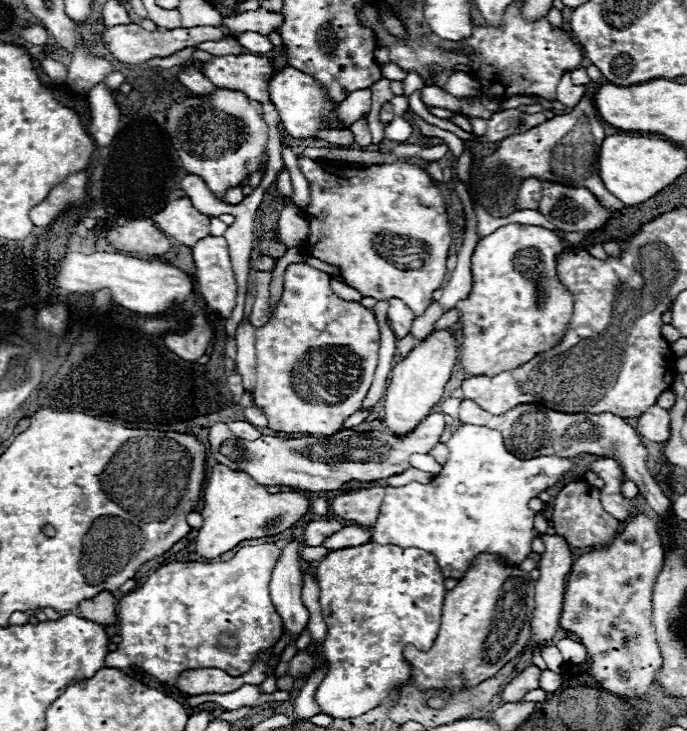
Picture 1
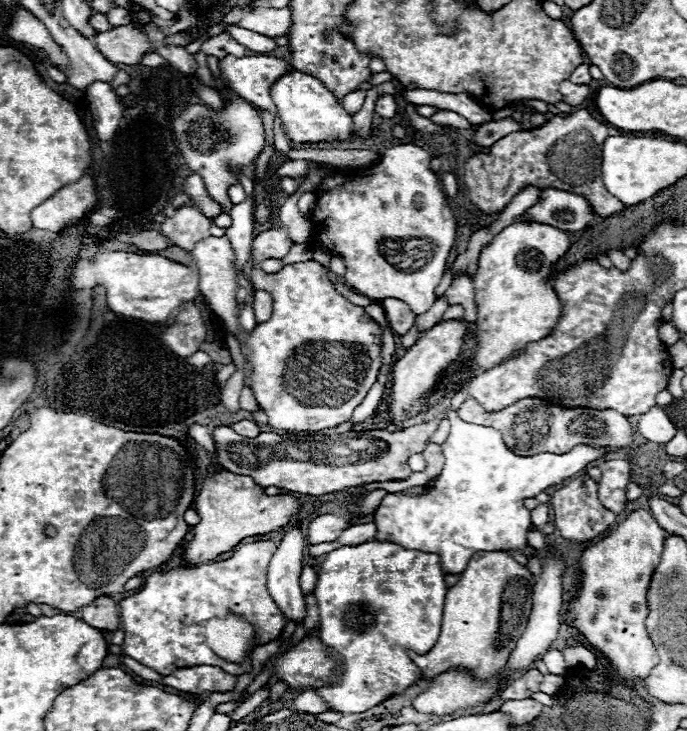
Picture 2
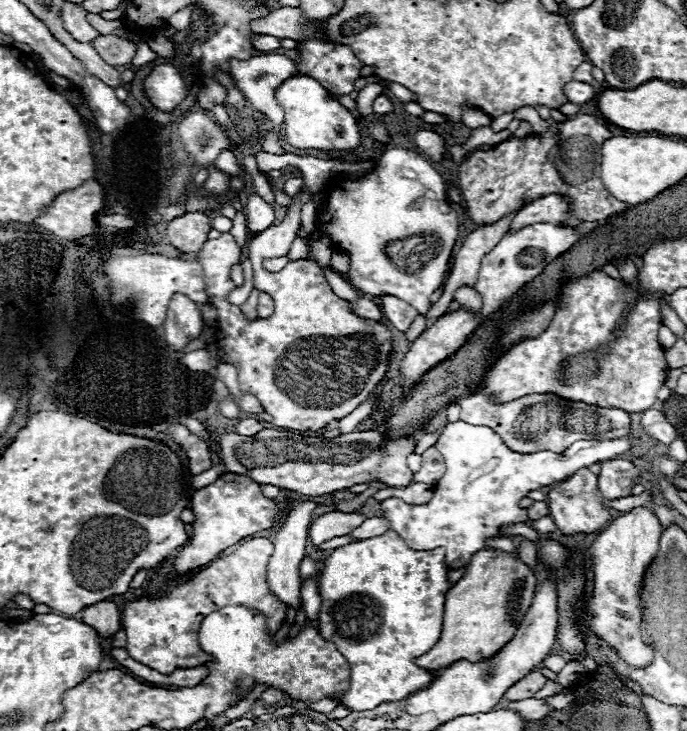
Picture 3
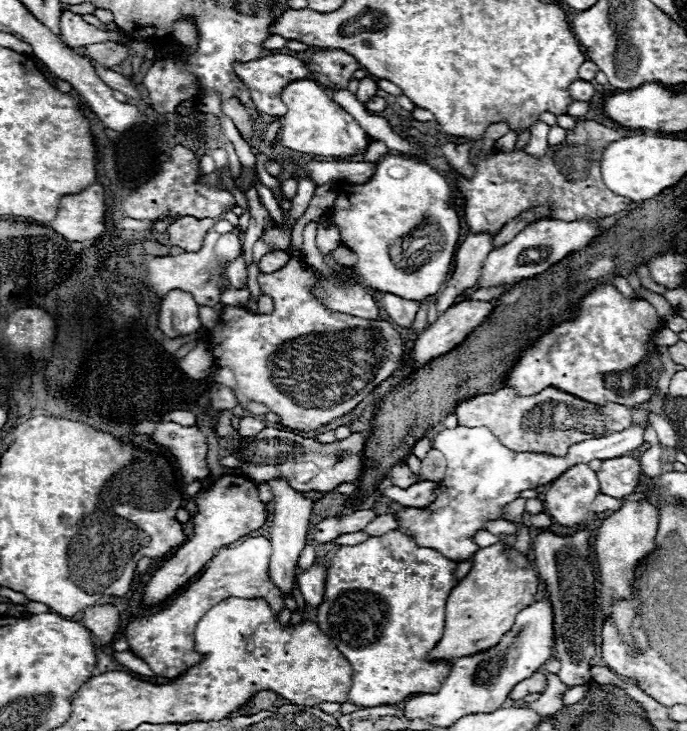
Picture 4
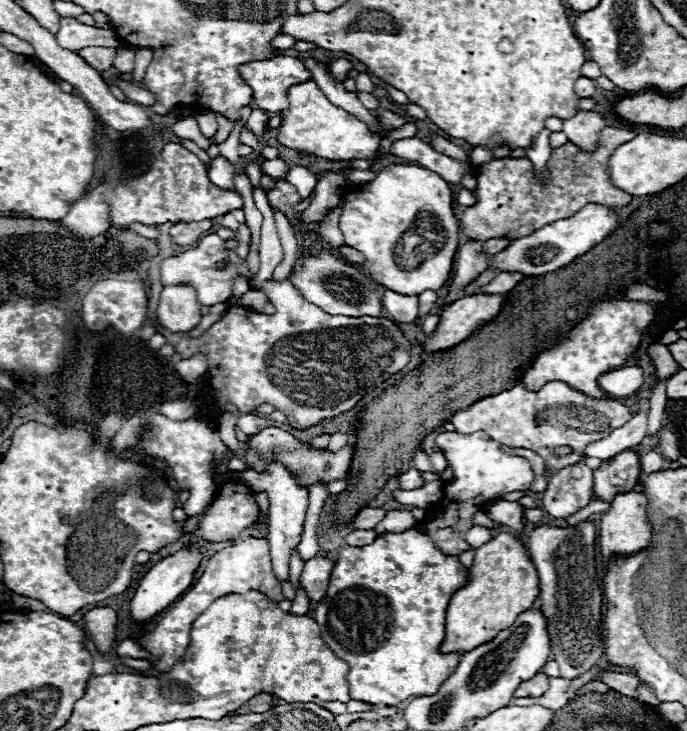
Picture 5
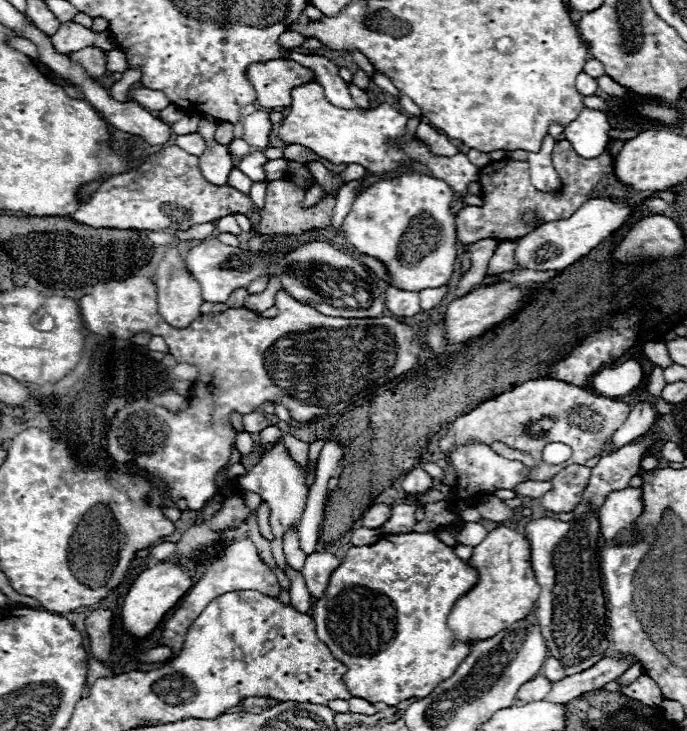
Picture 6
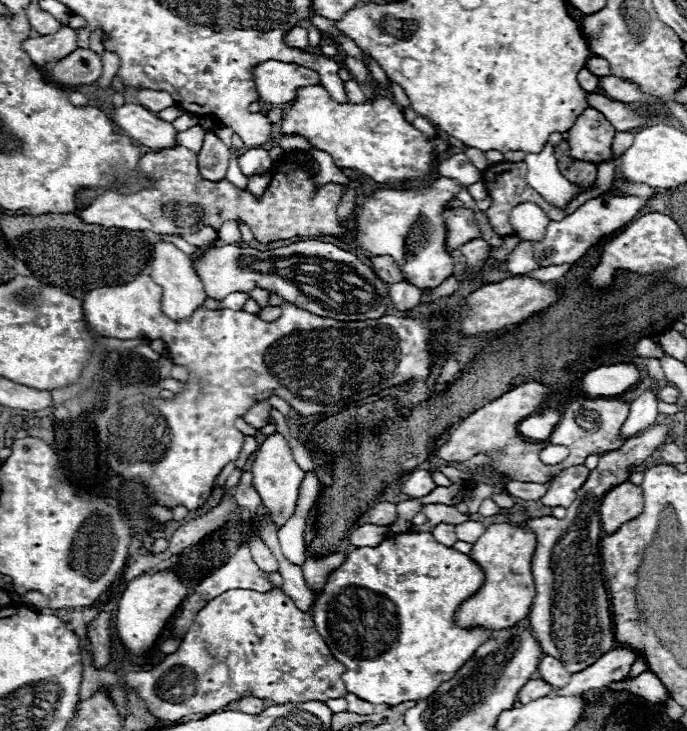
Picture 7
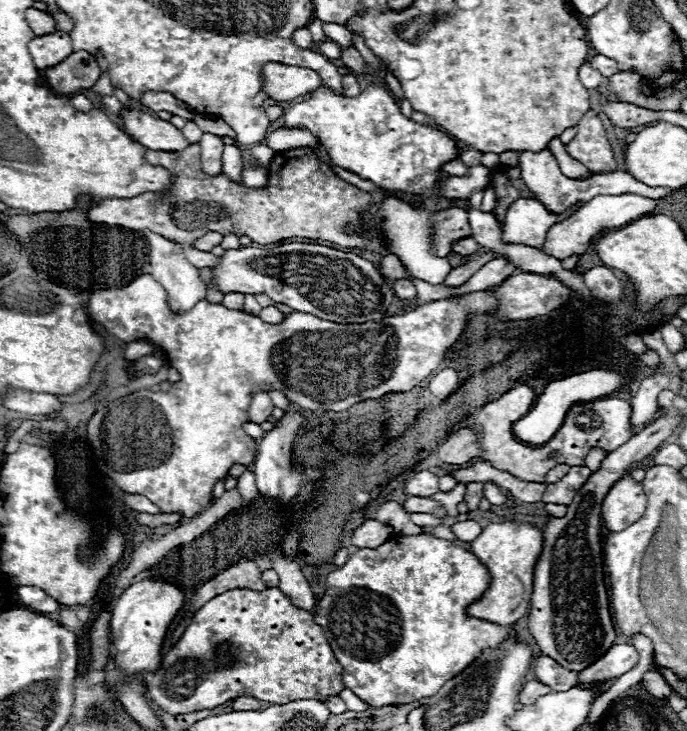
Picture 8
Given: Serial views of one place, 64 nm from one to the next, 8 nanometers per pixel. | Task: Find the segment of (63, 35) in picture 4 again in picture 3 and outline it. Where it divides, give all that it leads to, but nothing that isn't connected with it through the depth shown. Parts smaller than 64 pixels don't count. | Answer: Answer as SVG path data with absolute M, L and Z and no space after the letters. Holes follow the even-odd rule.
M64 2L62 6L62 24L66 28L66 32L80 42L92 42L96 40L96 36L102 36L98 30L94 30L88 20L86 20L86 12L80 8L80 4L72 4L72 2Z

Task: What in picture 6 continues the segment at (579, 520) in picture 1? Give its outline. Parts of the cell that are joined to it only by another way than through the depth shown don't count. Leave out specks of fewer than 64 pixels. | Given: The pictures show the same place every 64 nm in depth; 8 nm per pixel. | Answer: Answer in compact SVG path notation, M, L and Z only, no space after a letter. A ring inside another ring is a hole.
M572 464L564 468L550 480L552 490L540 498L542 506L552 512L570 512L582 500L582 492L588 484L588 478L590 468L586 466Z

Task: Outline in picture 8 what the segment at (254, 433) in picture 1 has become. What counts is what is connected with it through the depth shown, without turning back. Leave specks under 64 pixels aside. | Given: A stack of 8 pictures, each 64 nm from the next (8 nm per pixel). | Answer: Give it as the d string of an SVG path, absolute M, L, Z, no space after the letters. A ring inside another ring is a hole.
M258 392L258 394L254 394L254 398L252 398L252 404L250 404L248 416L250 416L252 422L262 424L262 422L266 422L266 420L270 418L272 408L274 408L274 406L272 406L270 396L268 396L266 392Z

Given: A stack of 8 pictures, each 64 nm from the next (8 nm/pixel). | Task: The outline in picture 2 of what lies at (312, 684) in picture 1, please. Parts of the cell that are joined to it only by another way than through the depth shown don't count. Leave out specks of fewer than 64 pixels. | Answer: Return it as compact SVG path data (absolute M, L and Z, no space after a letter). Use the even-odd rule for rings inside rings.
M306 690L302 692L296 700L296 710L298 712L310 712L310 714L322 714L328 712L328 704L324 704L324 700L320 700L320 696L314 690Z

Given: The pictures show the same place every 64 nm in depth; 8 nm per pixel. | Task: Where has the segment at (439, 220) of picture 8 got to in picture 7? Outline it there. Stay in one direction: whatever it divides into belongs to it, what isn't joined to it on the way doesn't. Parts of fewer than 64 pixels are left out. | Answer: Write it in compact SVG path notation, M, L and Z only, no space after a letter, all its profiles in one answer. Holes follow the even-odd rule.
M450 208L444 212L444 224L446 224L446 248L448 254L454 252L464 242L478 238L480 232L476 228L474 216L468 208Z

